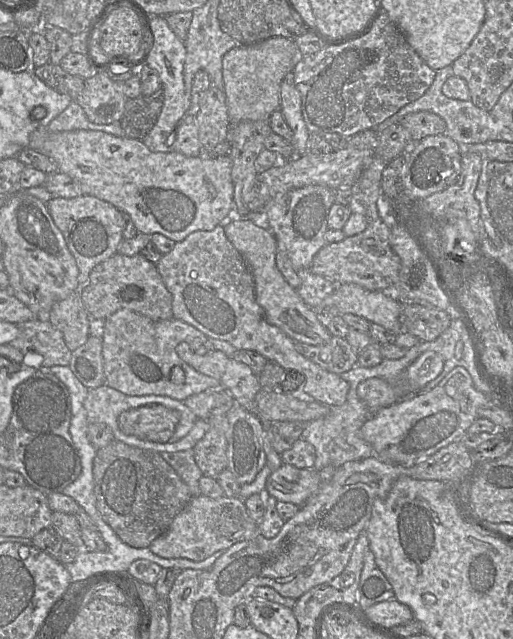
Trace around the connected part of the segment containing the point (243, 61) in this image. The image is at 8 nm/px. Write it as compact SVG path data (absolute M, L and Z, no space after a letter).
M272 36L251 45L241 45L223 56L223 91L230 126L243 120L268 120L279 109L281 84L291 75L298 57L299 49L295 40L283 36Z

